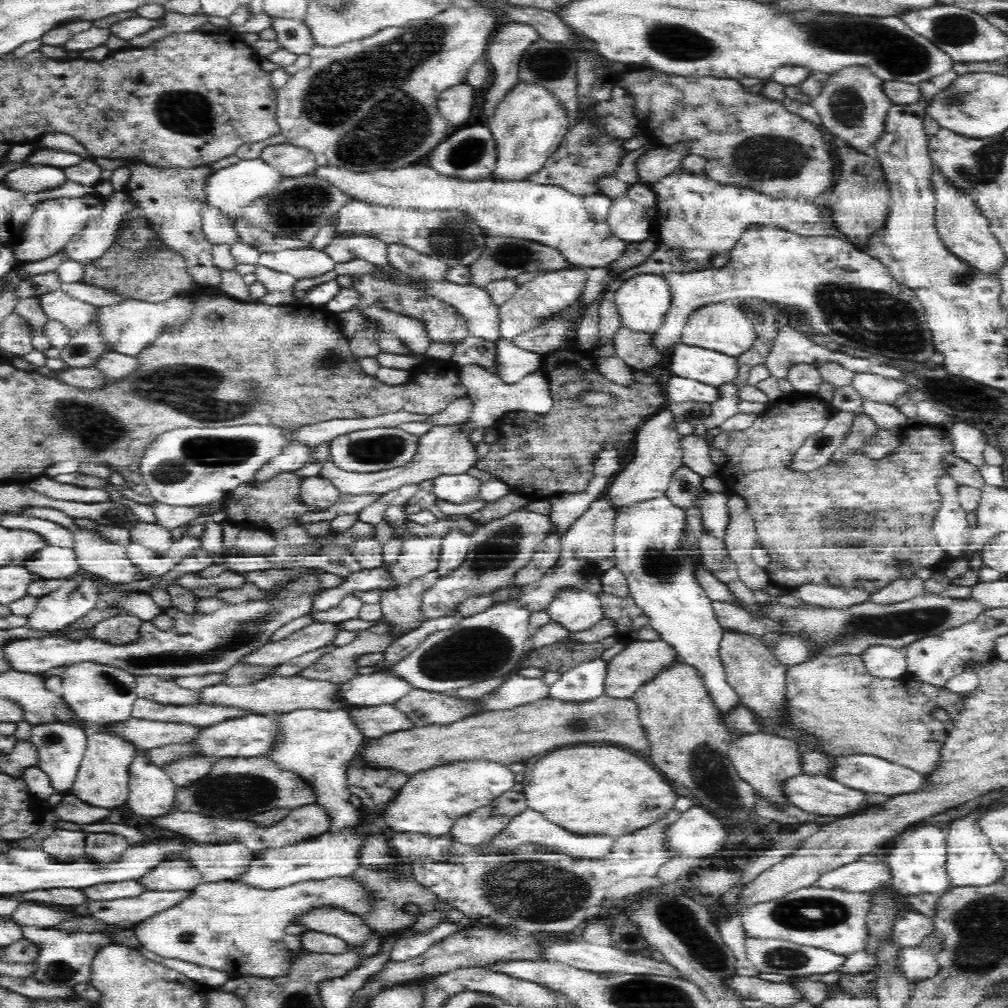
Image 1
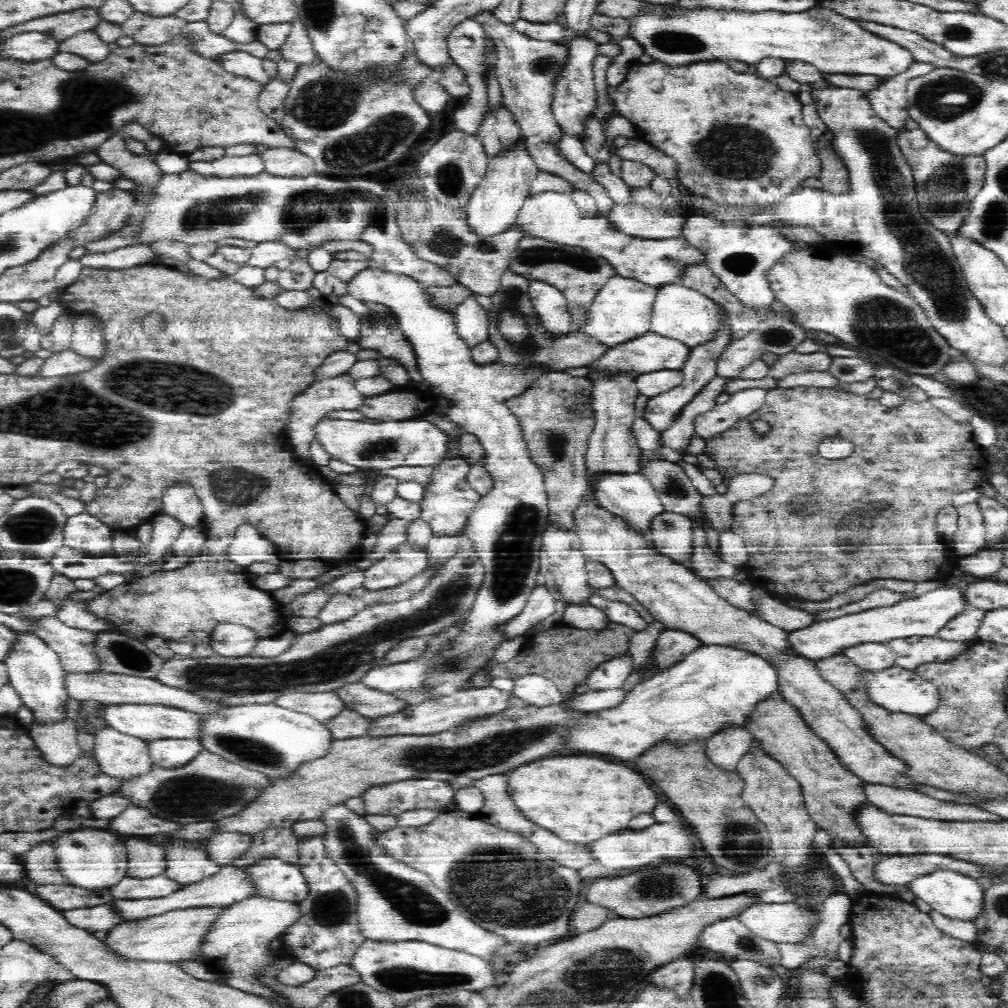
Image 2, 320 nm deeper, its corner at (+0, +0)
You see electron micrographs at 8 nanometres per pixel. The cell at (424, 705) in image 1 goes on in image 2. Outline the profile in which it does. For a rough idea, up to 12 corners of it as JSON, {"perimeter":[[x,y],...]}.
{"perimeter":[[361,682],[336,690],[348,709],[372,719],[410,706]]}

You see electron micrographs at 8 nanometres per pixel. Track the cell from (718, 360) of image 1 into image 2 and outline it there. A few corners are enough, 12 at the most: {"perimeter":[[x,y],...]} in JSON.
{"perimeter":[[650,331],[590,370],[682,370],[691,347]]}

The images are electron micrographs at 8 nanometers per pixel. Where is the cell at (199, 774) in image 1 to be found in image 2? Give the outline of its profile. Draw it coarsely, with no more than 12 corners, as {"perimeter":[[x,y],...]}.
{"perimeter":[[198,740],[149,744],[155,768],[180,770],[203,749]]}

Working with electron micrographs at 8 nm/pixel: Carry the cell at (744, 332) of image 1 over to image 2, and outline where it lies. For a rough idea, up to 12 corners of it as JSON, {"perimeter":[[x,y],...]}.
{"perimeter":[[676,283],[660,288],[652,332],[690,347],[730,329],[728,310]]}

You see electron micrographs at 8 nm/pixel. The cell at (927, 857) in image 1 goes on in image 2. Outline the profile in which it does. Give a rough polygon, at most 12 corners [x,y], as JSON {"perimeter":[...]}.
{"perimeter":[[952,868],[904,884],[946,916],[970,921],[985,883]]}

